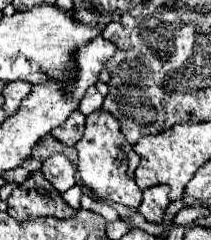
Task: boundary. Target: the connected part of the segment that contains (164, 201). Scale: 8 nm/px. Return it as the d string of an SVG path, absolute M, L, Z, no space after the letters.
M156 185L142 191L142 203L138 213L144 215L150 223L162 223L162 215L170 203L168 199L168 185Z

